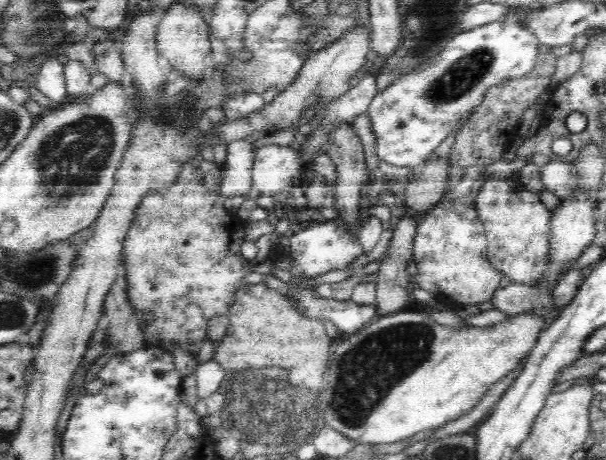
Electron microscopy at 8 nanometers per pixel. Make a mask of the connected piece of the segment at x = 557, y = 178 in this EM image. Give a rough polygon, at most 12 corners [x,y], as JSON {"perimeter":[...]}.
{"perimeter":[[551,160],[540,168],[544,190],[562,199],[578,187],[573,165]]}

